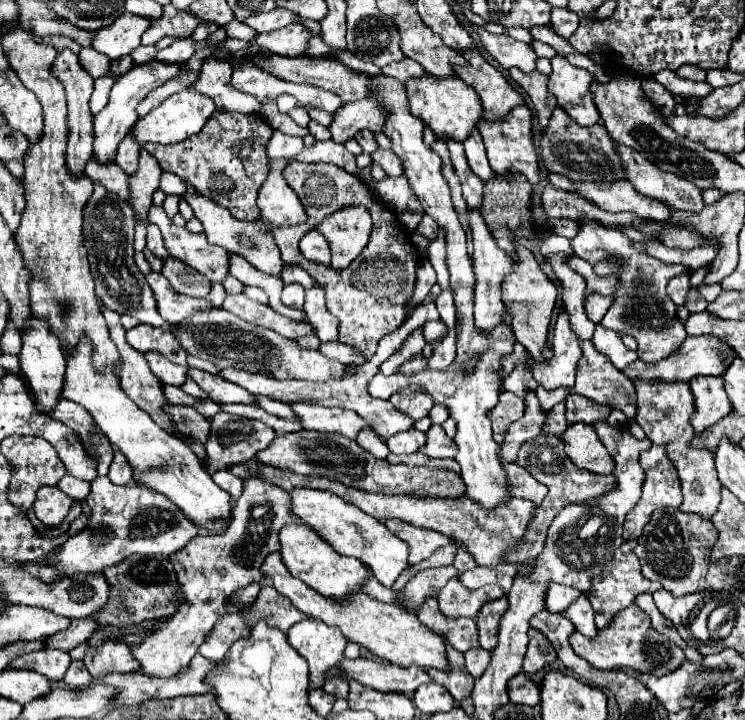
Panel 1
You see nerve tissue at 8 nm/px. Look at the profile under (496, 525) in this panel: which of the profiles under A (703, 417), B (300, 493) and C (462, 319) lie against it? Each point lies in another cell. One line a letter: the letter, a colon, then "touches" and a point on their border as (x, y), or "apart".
A: apart
B: touches (341, 498)
C: touches (481, 505)

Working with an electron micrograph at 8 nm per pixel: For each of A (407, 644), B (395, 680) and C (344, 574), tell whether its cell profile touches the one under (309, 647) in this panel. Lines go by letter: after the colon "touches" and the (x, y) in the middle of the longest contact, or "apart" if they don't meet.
A: touches (330, 625)
B: touches (334, 666)
C: apart

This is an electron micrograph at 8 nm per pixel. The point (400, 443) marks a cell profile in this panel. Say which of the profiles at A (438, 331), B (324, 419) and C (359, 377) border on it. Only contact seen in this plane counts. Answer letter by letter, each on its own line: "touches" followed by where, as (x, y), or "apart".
A: apart
B: apart
C: touches (398, 432)

